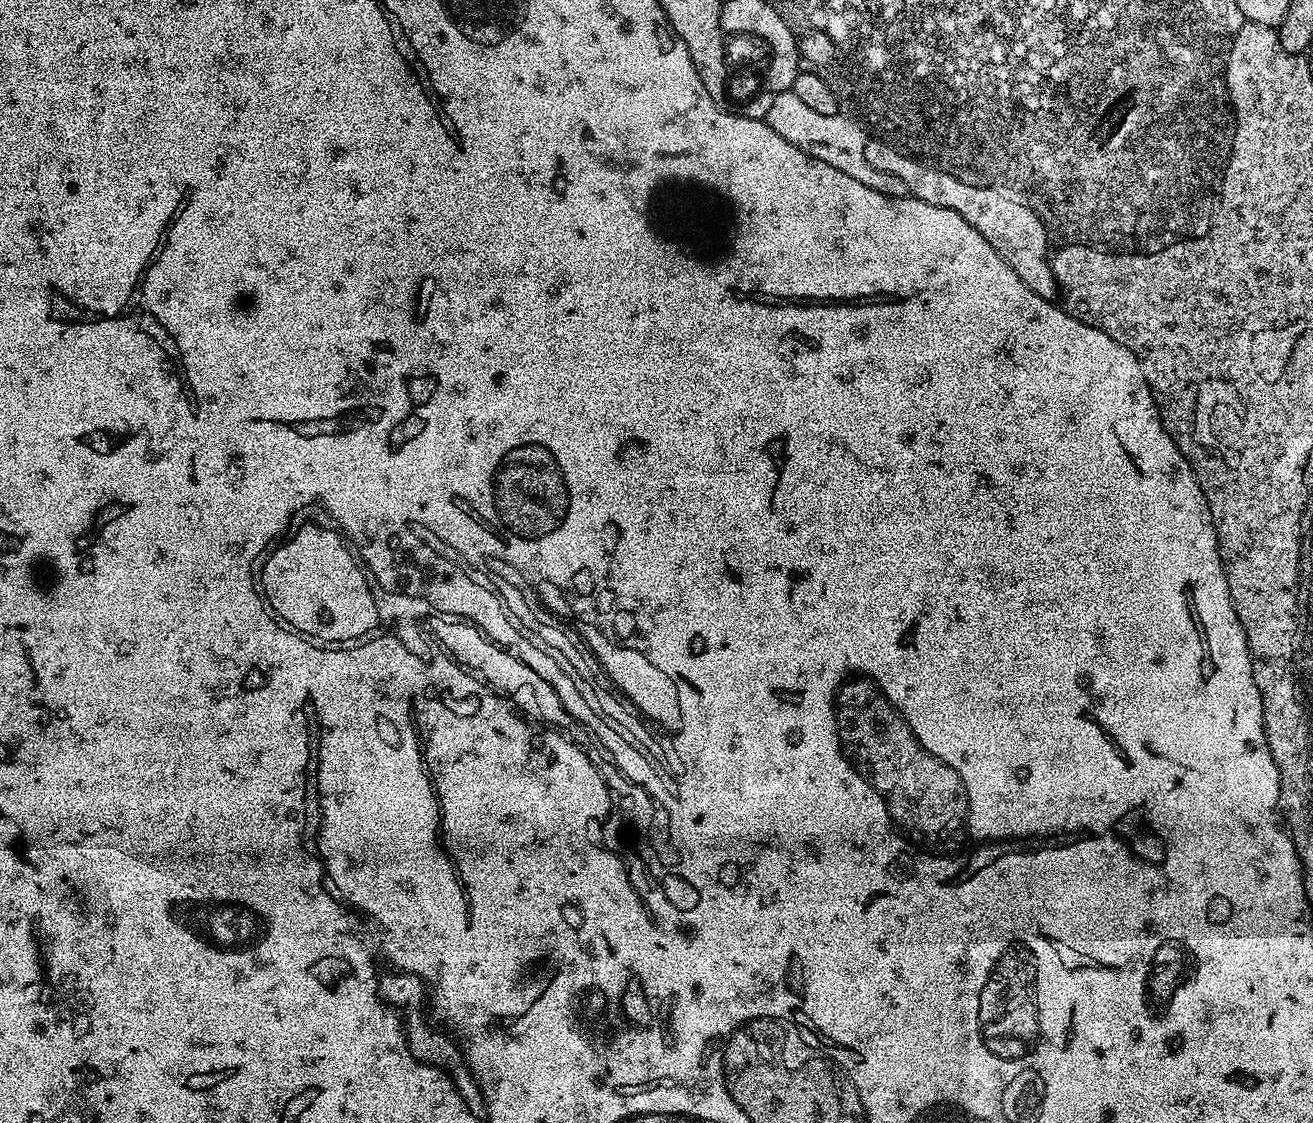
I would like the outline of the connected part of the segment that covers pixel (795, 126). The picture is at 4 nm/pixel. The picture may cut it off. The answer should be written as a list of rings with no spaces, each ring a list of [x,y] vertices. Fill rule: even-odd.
[[[777,92],[772,97],[770,114],[767,118],[774,130],[774,134],[782,134],[786,142],[798,146],[804,152],[808,152],[818,162],[826,162],[834,166],[834,170],[842,170],[842,174],[850,174],[850,178],[858,178],[862,186],[870,186],[887,196],[907,196],[906,185],[894,174],[882,174],[882,170],[874,170],[870,162],[866,162],[866,135],[865,125],[858,120],[853,120],[847,114],[817,114],[810,107],[805,106],[793,92]]]

